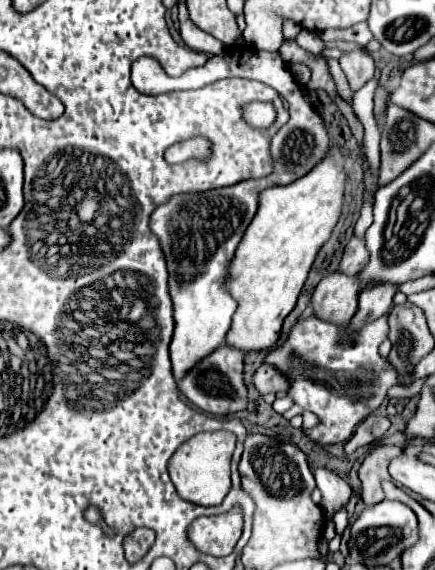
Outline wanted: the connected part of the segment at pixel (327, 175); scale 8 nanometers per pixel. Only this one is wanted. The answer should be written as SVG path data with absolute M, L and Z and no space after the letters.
M332 149L326 161L306 177L300 177L286 187L262 191L258 213L226 269L226 291L238 303L226 335L226 345L240 351L264 351L276 345L282 321L294 309L310 265L314 263L322 241L330 237L338 221L344 181L342 155L338 149Z

